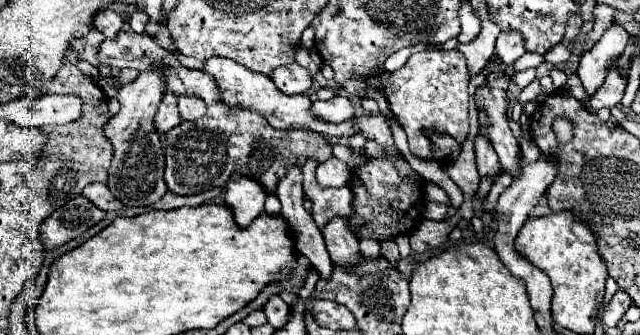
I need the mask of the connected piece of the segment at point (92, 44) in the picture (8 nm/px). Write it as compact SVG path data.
M90 29L88 31L88 35L84 35L84 37L80 37L80 39L72 39L72 47L80 53L80 59L84 59L84 61L88 61L88 63L92 63L94 67L100 67L102 63L94 63L94 51L98 51L98 45L104 41L106 37L98 31L98 29Z

